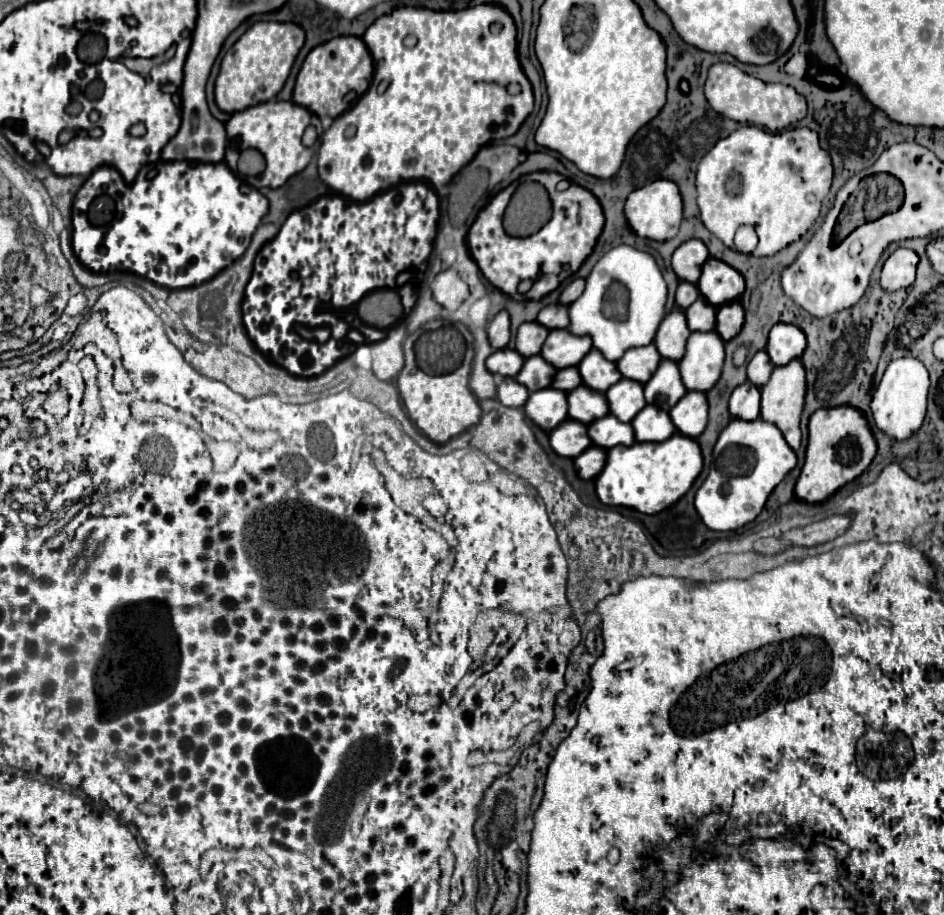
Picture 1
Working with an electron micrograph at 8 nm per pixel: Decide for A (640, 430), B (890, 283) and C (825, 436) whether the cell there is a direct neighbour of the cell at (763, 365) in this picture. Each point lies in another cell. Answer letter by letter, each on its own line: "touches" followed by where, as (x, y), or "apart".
A: apart
B: apart
C: apart

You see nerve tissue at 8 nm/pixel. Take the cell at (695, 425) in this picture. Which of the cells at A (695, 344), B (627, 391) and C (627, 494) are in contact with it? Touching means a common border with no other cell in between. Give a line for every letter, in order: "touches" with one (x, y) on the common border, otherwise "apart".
A: touches (696, 391)
B: apart
C: touches (685, 435)

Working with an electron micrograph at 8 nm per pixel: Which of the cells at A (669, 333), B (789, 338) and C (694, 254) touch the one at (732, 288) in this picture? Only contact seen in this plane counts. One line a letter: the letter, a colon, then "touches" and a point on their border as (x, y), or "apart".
A: apart
B: apart
C: touches (701, 270)

